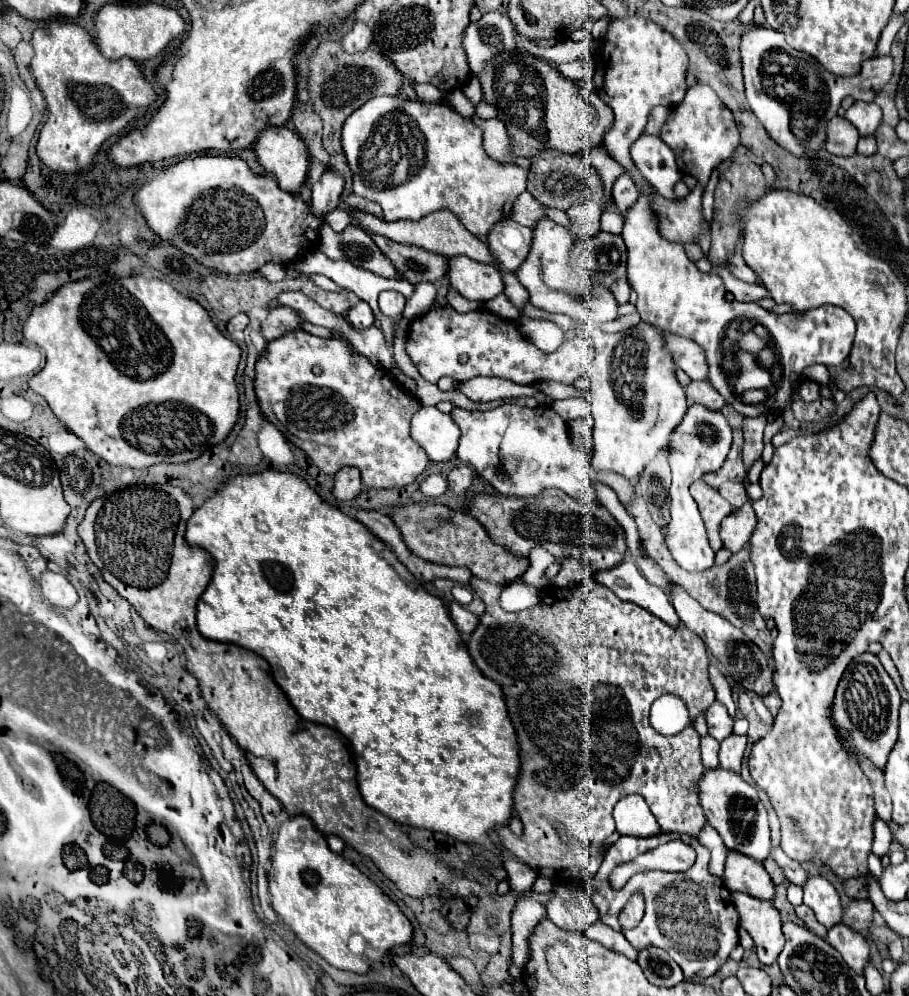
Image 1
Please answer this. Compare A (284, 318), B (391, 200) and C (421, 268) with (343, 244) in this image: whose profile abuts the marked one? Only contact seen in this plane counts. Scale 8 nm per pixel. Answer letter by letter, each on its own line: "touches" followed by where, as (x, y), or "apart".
A: apart
B: apart
C: touches (384, 254)

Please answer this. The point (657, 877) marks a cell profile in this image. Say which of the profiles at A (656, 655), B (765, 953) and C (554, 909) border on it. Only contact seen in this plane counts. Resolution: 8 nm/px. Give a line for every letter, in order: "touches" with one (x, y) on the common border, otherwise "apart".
A: touches (679, 833)
B: touches (735, 908)
C: touches (593, 902)

